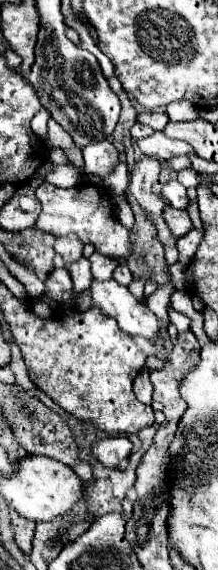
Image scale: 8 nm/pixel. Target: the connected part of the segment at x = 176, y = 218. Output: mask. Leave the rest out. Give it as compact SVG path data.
M169 205L165 207L165 221L169 221L169 229L173 229L175 237L183 237L193 227L187 211L181 211L181 209L169 207Z

